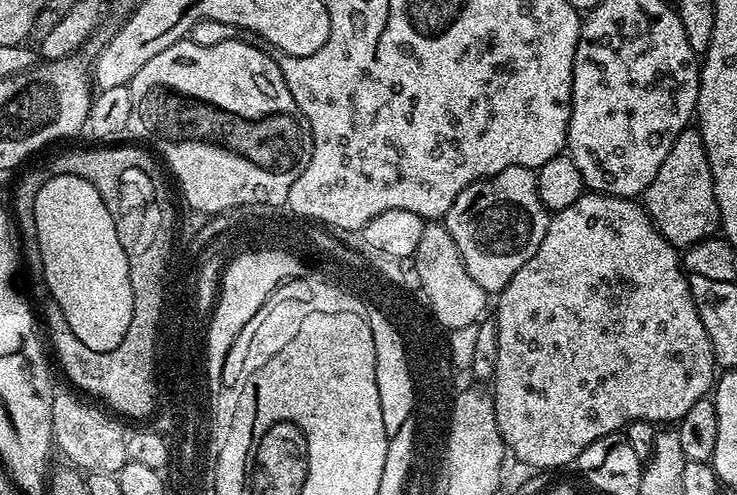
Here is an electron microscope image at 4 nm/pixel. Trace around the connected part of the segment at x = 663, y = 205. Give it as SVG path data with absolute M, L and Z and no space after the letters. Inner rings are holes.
M689 126L682 130L682 134L678 134L670 154L666 154L666 162L658 166L658 174L654 182L650 182L650 186L642 193L642 203L656 229L670 243L676 245L677 249L689 248L691 244L697 244L717 235L720 228L720 207L714 194L714 178L710 170L710 162L706 158L706 146L702 142L699 127Z

